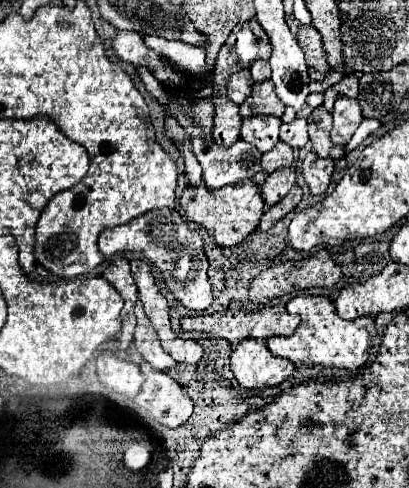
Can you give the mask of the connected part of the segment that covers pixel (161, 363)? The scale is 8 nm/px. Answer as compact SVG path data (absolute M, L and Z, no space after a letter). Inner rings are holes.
M140 301L134 307L134 315L136 315L136 321L138 321L136 331L134 331L134 345L136 345L138 353L144 357L144 361L148 361L158 371L166 371L166 369L174 367L176 361L162 349L160 339L158 339L154 327L152 327L150 319L146 317Z

